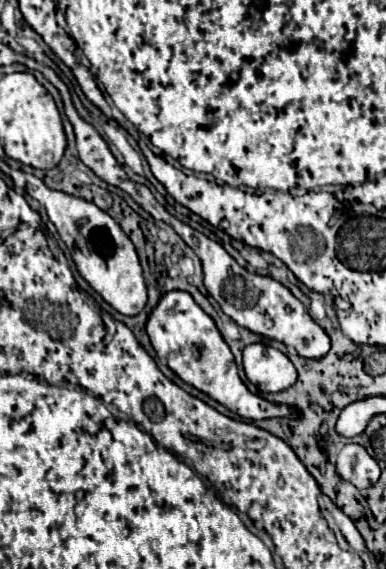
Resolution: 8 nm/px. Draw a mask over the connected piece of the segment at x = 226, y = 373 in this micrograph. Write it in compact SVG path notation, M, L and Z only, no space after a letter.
M173 290L167 292L147 320L147 334L159 358L167 360L167 366L187 384L205 392L231 412L247 420L265 420L265 418L293 418L293 408L284 404L271 404L261 396L249 392L237 372L235 358L219 334L211 316L207 316L191 298L191 294Z

